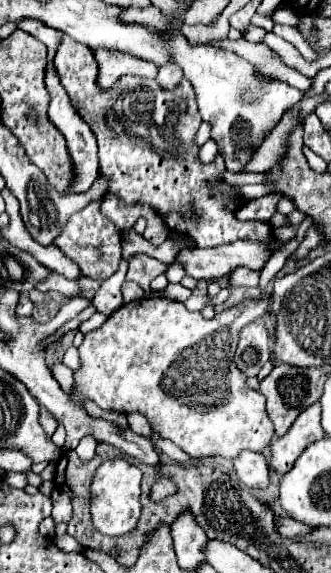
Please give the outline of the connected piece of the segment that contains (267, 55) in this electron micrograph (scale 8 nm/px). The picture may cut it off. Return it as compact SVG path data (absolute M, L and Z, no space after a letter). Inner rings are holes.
M221 39L221 41L211 41L213 47L221 47L221 49L229 49L233 53L241 53L243 59L247 59L253 67L261 69L267 75L273 75L275 79L281 79L293 87L297 87L299 91L309 91L313 87L313 79L303 77L301 73L289 69L283 59L271 51L265 43L257 43L257 47L245 47L247 43L243 39L239 41L229 41L229 39Z

